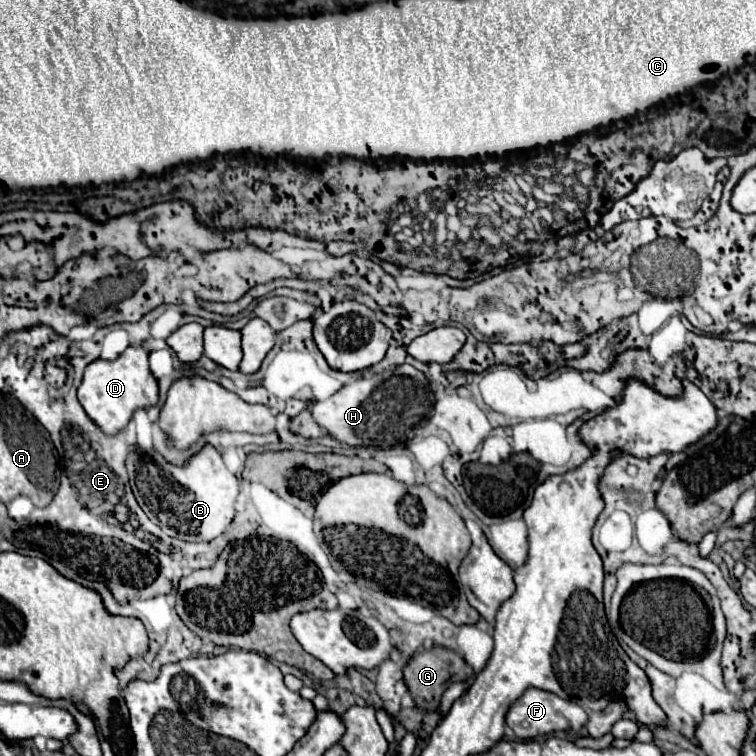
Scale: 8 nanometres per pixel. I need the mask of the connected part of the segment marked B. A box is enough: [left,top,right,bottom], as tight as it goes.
[127,445,239,543]

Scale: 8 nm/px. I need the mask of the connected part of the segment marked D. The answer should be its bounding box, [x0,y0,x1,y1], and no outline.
[77,347,159,435]

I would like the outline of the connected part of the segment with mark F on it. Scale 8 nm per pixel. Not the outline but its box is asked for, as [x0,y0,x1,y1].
[507,689,587,739]

